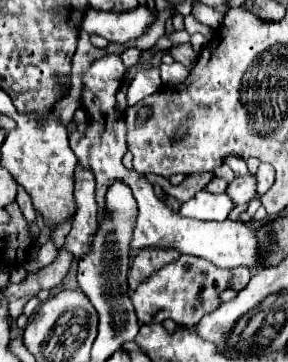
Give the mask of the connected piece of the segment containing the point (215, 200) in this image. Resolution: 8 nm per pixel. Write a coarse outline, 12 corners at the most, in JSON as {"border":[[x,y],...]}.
{"border":[[198,191],[180,215],[224,221],[232,209],[226,193]]}

